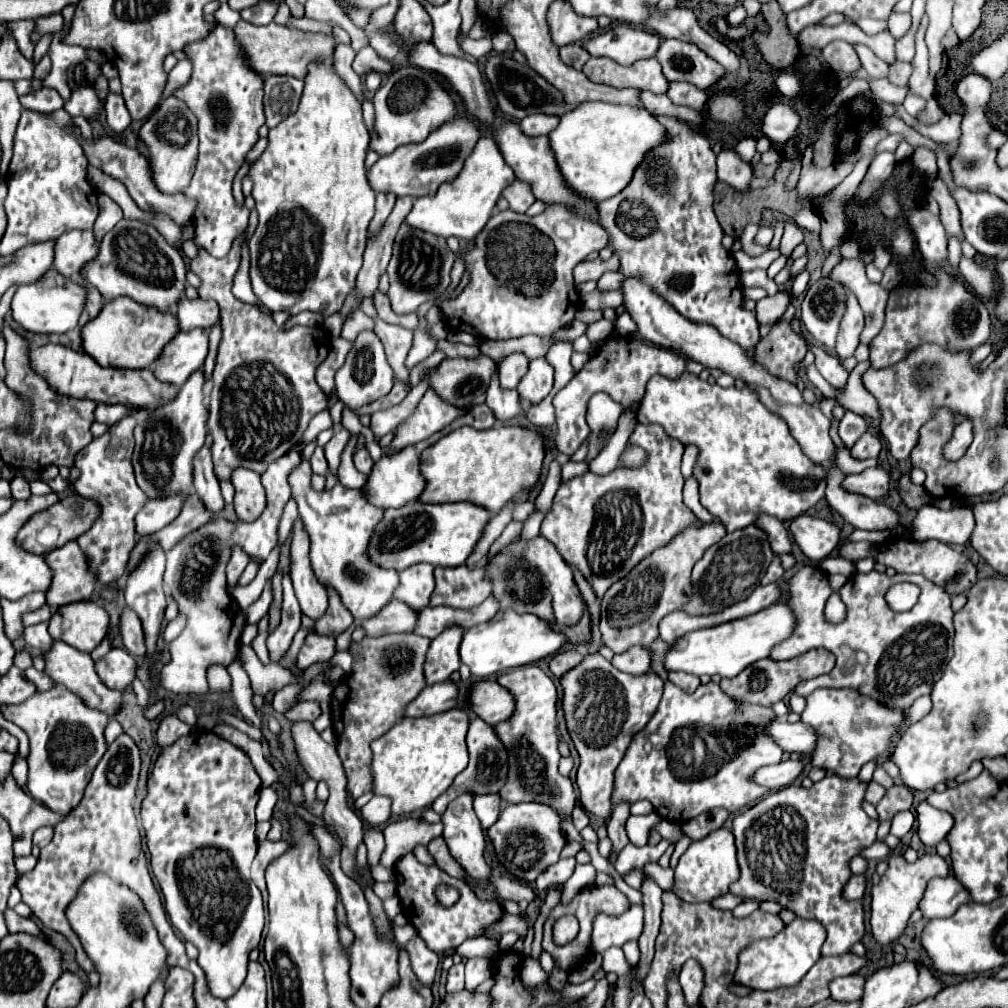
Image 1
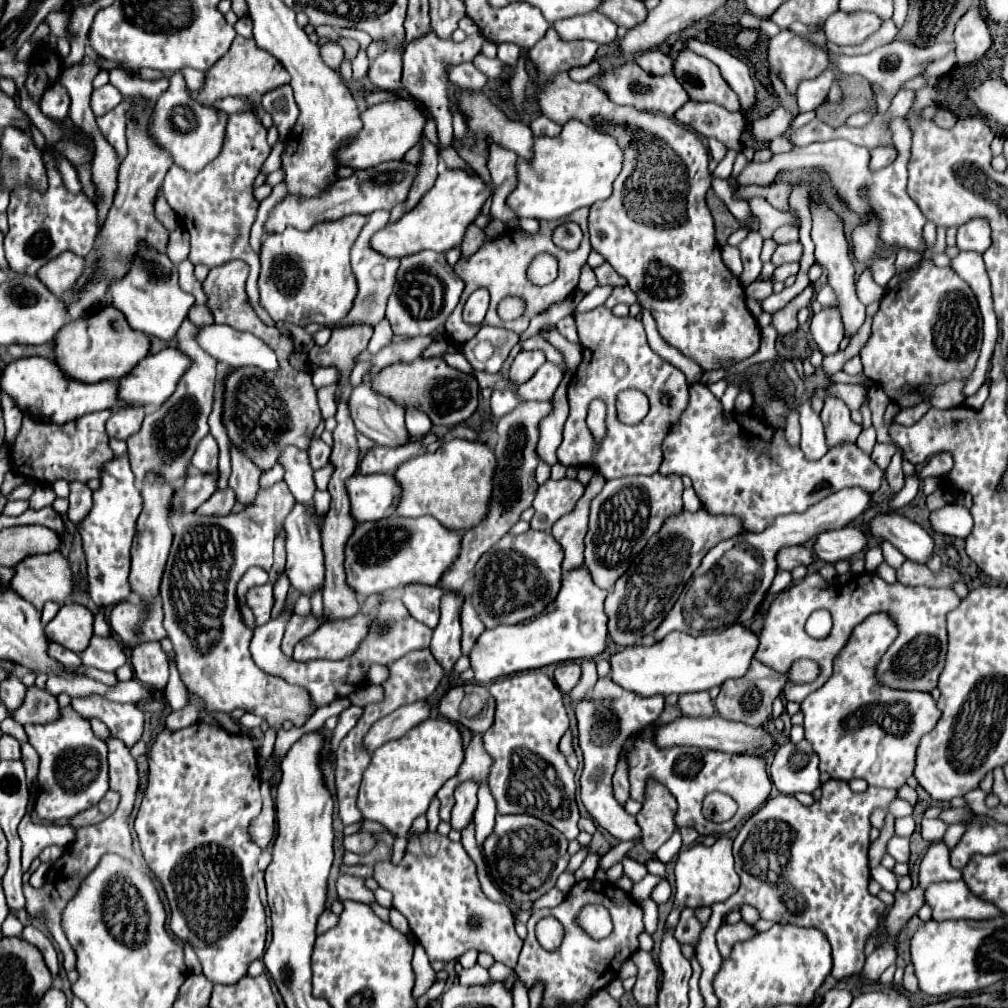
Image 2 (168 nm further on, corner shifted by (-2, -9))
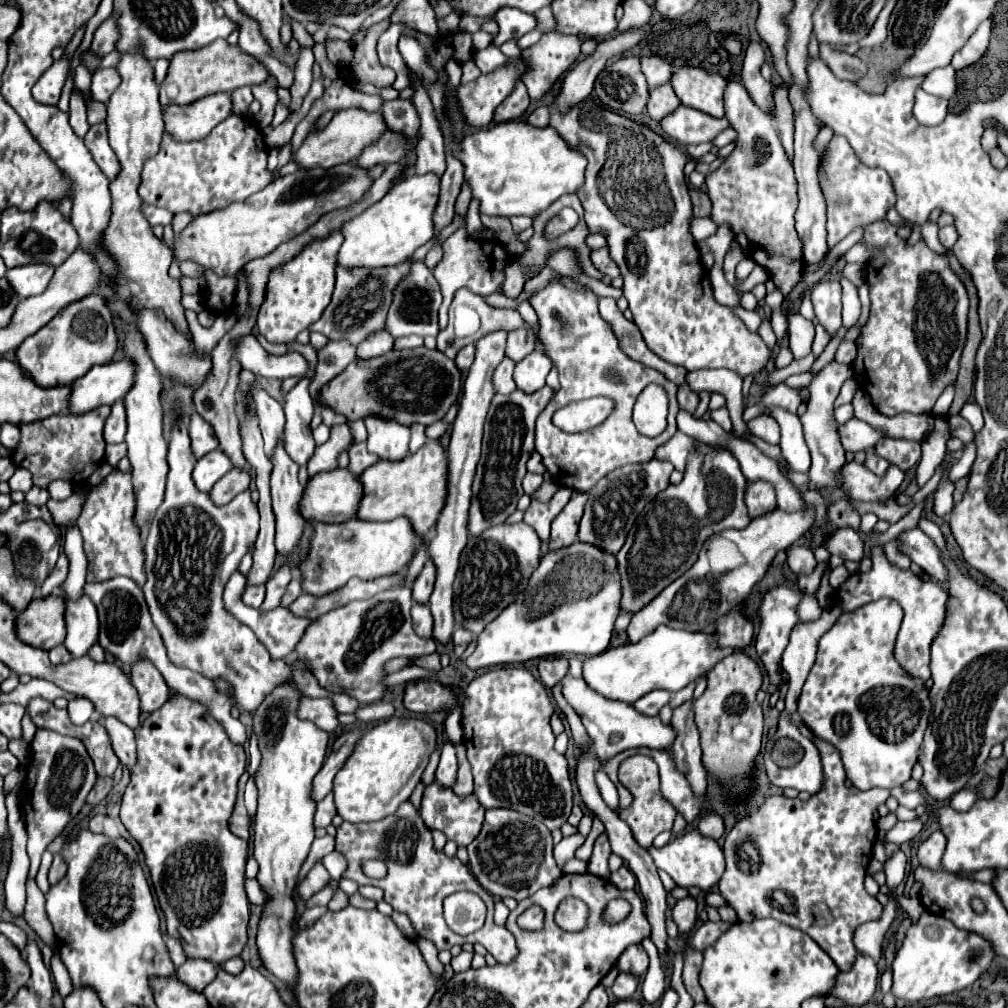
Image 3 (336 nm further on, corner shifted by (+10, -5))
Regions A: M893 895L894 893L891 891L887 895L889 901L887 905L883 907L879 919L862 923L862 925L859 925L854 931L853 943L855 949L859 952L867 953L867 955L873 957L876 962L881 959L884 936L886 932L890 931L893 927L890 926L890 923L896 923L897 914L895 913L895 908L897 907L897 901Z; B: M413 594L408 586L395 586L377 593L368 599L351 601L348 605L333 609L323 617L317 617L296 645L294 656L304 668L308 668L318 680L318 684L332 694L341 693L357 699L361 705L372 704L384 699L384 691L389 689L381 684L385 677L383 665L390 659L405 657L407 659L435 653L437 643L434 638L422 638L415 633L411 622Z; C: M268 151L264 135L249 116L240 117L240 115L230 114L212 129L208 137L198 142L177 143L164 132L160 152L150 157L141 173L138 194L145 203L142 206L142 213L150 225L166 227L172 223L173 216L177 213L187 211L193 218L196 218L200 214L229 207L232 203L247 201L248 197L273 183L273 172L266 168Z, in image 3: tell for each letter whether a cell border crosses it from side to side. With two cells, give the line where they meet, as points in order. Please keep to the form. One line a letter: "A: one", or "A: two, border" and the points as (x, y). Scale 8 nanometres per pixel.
A: one
B: one
C: two, border (145, 205), (154, 204), (162, 206), (173, 215)

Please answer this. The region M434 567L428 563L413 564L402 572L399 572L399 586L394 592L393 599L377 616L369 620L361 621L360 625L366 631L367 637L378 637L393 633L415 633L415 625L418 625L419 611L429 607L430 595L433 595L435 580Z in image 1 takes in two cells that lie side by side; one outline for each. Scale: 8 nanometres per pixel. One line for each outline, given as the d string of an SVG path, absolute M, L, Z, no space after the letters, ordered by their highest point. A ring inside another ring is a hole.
M428 563L413 564L399 572L399 586L394 592L395 599L422 611L429 607L430 595L433 595L435 580L434 567Z
M393 599L377 616L361 621L367 637L393 633L415 633L419 611L401 600Z

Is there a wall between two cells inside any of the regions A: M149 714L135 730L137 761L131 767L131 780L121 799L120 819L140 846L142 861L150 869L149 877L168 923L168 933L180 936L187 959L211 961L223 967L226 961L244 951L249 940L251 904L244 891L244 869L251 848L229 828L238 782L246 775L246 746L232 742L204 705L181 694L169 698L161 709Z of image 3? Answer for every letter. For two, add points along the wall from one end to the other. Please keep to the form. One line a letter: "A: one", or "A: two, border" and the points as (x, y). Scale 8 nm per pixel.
A: one

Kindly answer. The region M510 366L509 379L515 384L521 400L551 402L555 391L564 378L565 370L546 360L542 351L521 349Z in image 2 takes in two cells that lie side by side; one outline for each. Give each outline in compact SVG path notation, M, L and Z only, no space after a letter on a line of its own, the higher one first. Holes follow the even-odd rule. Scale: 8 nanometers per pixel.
M521 350L512 362L509 372L509 379L516 387L531 379L536 370L547 361L542 351Z
M547 360L531 379L516 387L517 394L525 401L551 402L564 378L564 373L563 368Z

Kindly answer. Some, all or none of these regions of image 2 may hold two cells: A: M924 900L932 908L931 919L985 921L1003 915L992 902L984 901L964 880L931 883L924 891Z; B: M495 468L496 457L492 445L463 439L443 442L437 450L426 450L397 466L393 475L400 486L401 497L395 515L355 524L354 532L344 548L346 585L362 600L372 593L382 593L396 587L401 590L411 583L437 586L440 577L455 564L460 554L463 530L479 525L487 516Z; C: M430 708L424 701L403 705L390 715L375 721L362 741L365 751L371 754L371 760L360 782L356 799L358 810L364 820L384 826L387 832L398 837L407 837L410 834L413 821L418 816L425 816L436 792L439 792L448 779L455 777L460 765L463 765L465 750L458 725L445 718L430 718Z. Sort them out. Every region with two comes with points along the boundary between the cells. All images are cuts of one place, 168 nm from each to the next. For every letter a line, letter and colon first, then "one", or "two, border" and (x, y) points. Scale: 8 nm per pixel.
A: one
B: two, border (395, 514), (412, 518), (427, 514), (433, 516), (447, 528), (462, 530)
C: two, border (429, 718), (425, 718), (398, 738), (381, 744), (370, 753)

